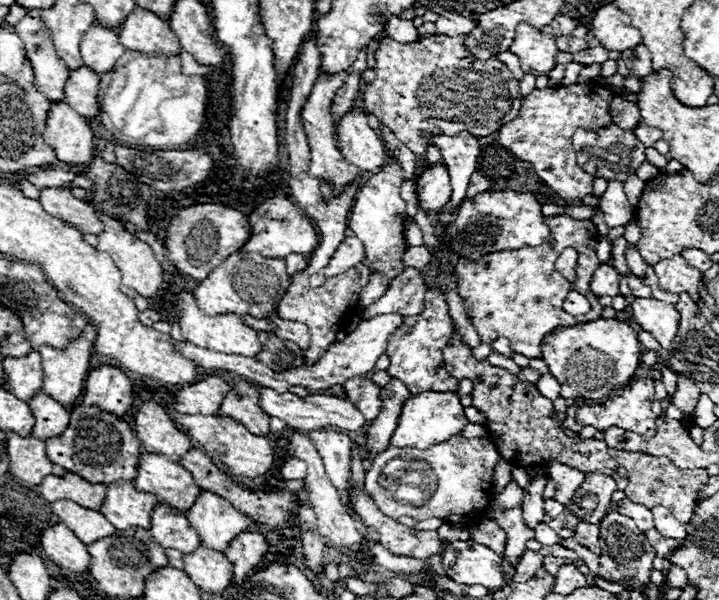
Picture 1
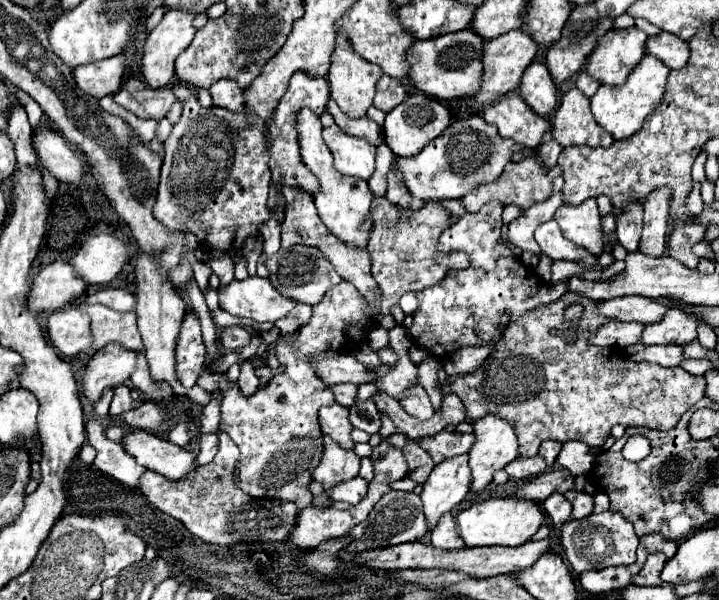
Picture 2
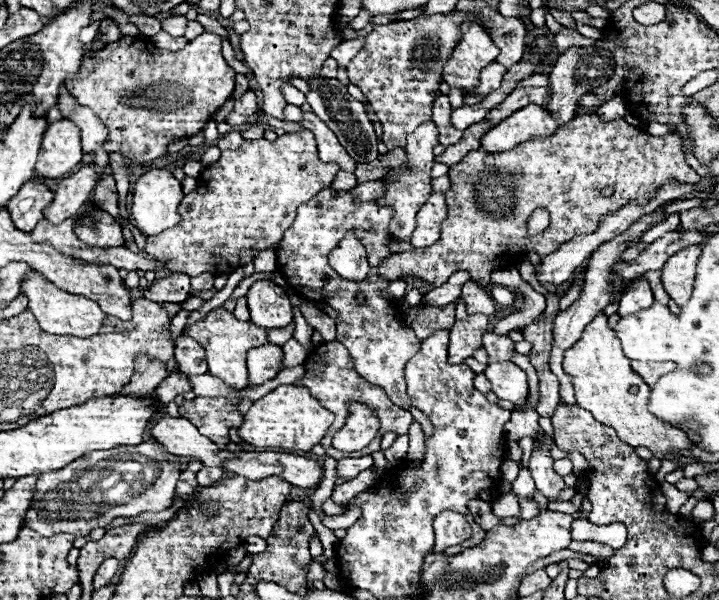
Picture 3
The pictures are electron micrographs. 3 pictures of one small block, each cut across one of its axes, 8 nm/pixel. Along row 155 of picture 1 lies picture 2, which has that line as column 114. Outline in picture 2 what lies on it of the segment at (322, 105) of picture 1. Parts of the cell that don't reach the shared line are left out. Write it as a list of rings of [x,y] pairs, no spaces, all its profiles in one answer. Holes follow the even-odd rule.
[[[88,306],[86,312],[92,318],[94,350],[110,342],[120,342],[128,350],[142,350],[140,332],[136,328],[136,312],[116,312],[104,306]]]

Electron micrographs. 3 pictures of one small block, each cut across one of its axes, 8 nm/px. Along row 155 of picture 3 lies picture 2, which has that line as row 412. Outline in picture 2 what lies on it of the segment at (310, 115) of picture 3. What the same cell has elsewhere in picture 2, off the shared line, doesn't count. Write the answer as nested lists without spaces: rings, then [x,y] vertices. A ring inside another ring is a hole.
[[[334,404],[334,406],[322,406],[320,408],[320,426],[326,436],[330,436],[338,446],[352,450],[352,440],[350,440],[350,430],[352,424],[348,420],[348,408]]]

